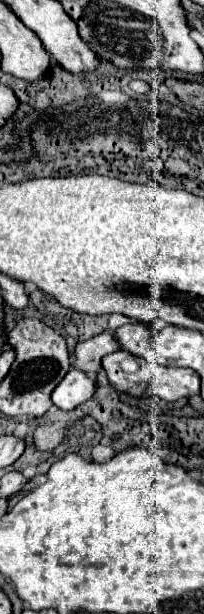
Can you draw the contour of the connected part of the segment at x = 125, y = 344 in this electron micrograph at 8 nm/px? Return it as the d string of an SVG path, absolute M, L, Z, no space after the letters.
M142 322L124 324L112 330L112 334L118 340L120 348L126 352L132 352L132 356L142 356L148 350L150 338L152 338L152 330Z

